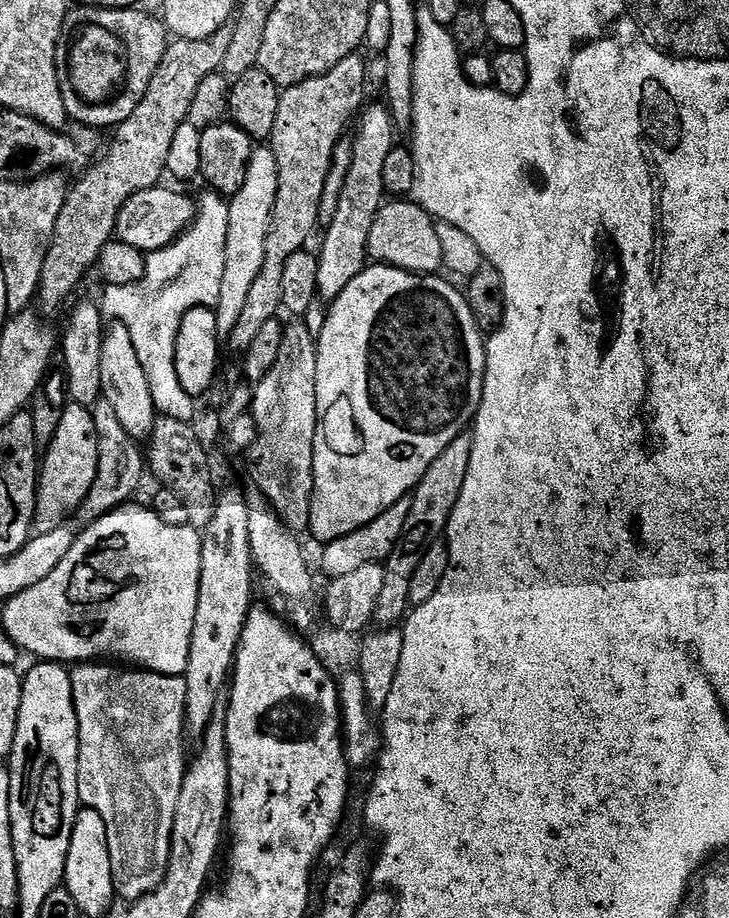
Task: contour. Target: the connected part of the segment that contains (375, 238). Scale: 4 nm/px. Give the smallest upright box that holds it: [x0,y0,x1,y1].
[368,200,444,274]

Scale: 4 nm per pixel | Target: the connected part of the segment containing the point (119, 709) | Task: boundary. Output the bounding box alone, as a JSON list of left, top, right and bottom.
[70,662,186,902]

